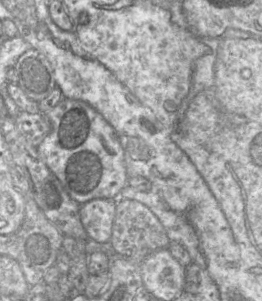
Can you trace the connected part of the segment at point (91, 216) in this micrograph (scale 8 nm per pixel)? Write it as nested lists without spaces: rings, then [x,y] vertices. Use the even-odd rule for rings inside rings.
[[[92,199],[80,207],[80,220],[89,239],[109,245],[116,210],[115,199]]]

